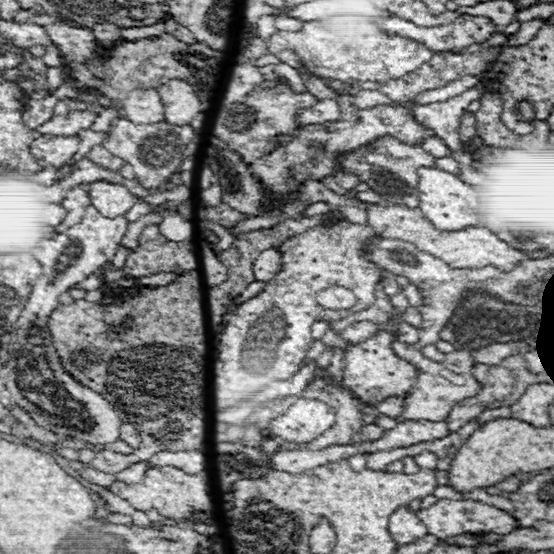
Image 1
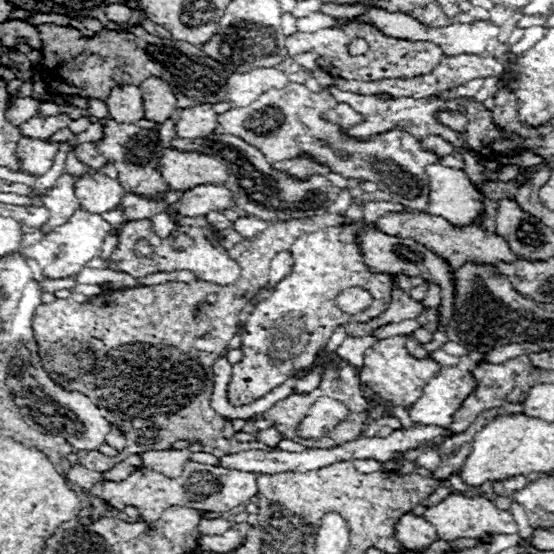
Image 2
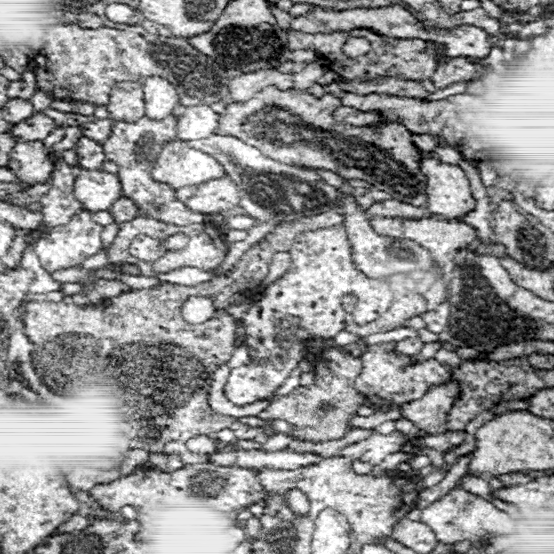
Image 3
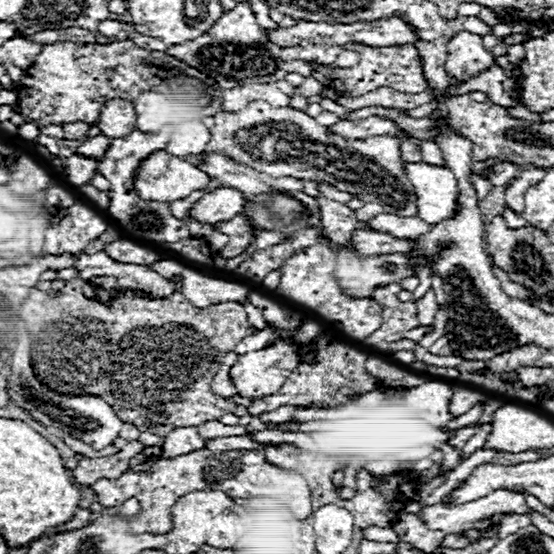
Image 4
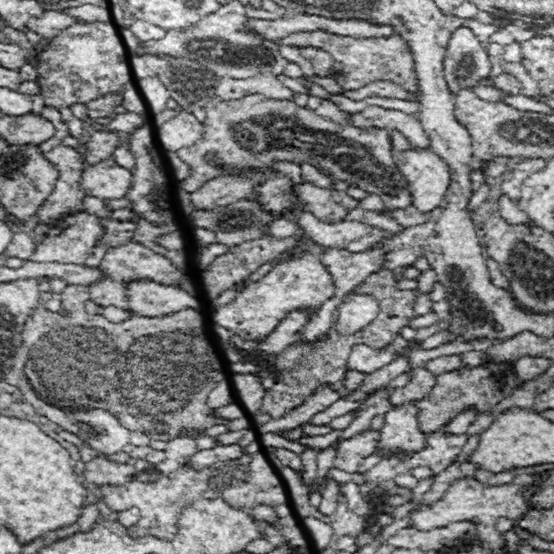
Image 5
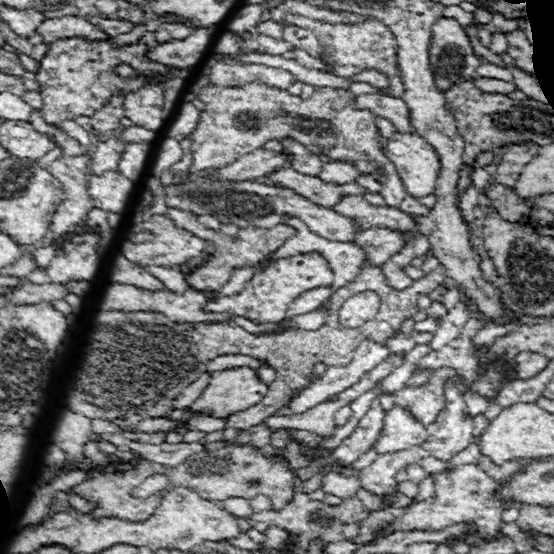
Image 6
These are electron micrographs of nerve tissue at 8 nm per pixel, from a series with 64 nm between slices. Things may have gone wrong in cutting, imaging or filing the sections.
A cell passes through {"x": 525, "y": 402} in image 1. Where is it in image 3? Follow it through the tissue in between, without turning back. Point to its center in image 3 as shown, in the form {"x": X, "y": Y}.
{"x": 548, "y": 404}

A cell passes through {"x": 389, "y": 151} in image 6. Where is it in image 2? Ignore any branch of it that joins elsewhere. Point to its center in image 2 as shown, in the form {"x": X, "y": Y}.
{"x": 451, "y": 194}

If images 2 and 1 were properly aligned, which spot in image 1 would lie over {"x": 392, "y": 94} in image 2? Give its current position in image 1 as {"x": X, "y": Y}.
{"x": 380, "y": 93}

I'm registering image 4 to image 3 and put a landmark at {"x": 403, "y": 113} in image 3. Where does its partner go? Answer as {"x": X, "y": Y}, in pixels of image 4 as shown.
{"x": 396, "y": 125}

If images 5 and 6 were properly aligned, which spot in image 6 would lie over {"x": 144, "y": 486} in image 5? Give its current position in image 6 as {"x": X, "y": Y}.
{"x": 108, "y": 475}

